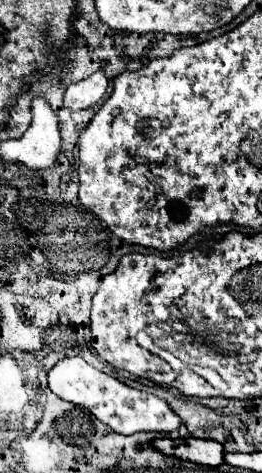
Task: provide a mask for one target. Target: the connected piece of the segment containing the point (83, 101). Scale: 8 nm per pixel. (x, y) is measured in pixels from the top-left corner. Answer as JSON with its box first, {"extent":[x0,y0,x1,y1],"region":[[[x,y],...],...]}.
{"extent":[63,70,107,111],"region":[[[99,70],[86,79],[71,83],[65,91],[63,103],[71,111],[81,111],[87,107],[93,107],[107,91],[107,78],[103,71]]]}

